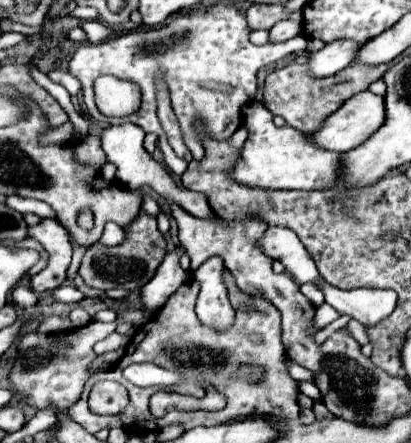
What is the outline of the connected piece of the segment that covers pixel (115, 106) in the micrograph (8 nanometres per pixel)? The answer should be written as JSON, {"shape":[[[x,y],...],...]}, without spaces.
{"shape":[[[101,76],[93,82],[95,103],[103,116],[129,116],[139,110],[141,98],[133,82]]]}

